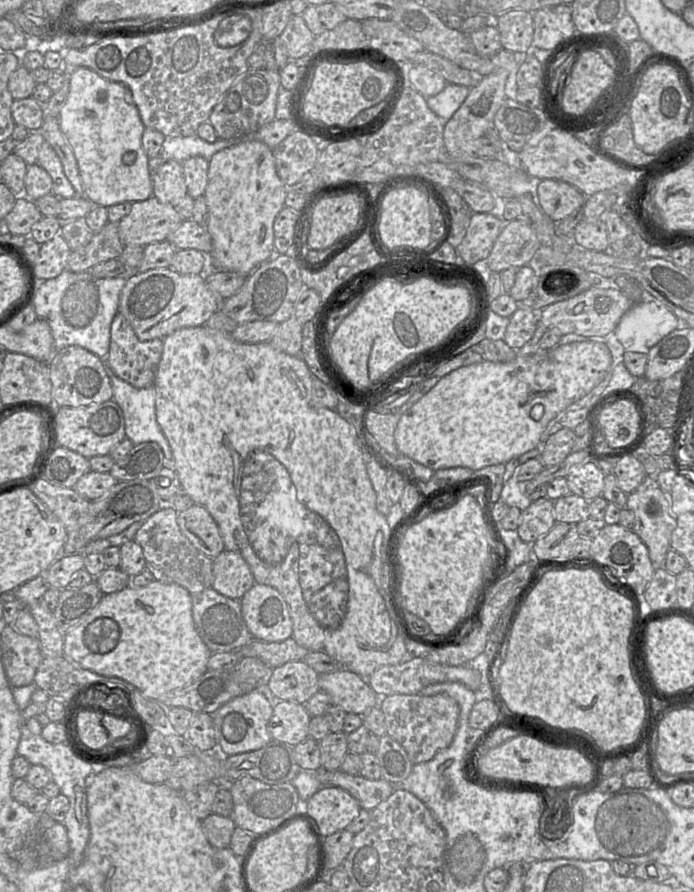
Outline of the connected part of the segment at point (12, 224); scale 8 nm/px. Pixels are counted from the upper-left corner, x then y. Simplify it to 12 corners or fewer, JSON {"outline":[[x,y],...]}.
{"outline":[[18,195],[4,229],[30,236],[42,217],[35,201]]}

